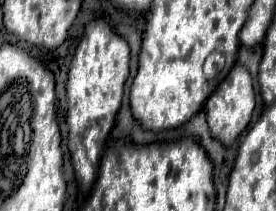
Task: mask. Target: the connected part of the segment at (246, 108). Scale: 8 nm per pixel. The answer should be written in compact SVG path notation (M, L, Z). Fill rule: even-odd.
M234 65L234 69L228 73L228 77L218 85L218 89L208 97L204 105L204 113L206 113L212 137L222 145L230 147L240 137L240 133L250 125L254 107L256 107L256 95L254 95L252 77L246 67Z

